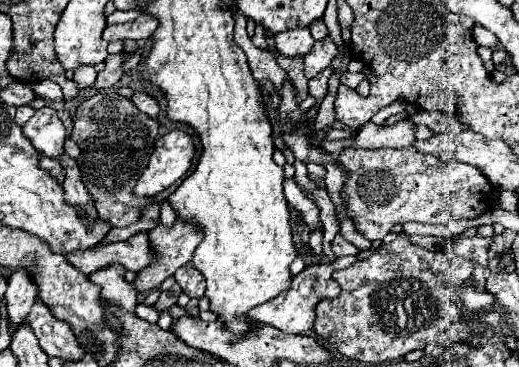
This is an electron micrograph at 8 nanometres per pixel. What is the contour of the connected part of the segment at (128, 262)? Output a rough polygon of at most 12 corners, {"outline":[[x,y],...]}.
{"outline":[[148,233],[98,243],[66,257],[84,275],[110,265],[142,271],[152,261]]}

